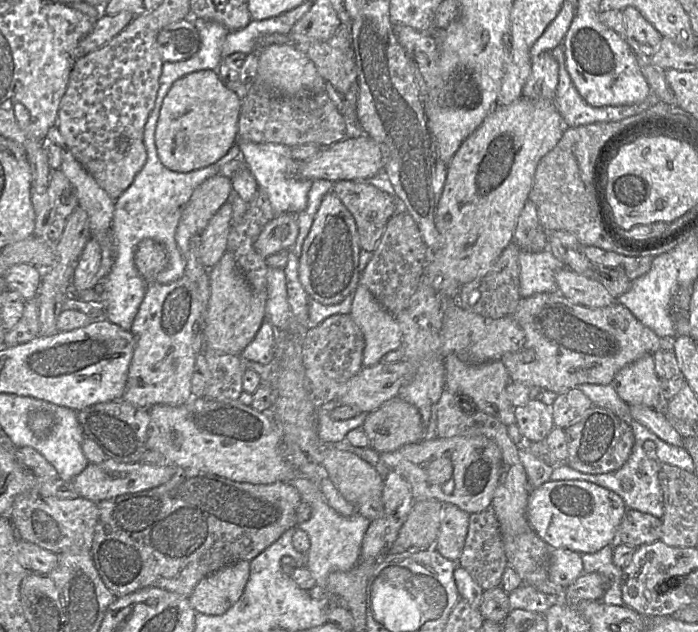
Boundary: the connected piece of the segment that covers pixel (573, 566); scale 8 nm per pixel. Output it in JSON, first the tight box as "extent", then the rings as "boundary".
{"extent":[549,548,583,587],"boundary":[[[565,548],[553,549],[549,567],[550,581],[567,587],[583,573],[583,561],[579,552]]]}

